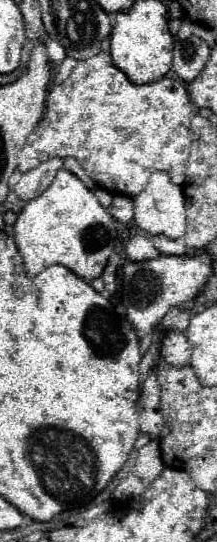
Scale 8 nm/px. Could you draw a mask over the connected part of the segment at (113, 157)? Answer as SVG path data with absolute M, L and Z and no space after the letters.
M98 52L88 60L80 60L66 82L54 86L48 92L48 108L42 122L34 128L28 136L24 148L18 154L18 170L28 172L38 164L60 156L68 158L74 156L86 174L98 182L100 188L108 190L110 194L122 194L128 198L136 198L152 172L164 170L174 184L182 184L186 180L184 168L190 156L192 132L190 132L190 118L196 106L188 96L186 84L178 78L164 76L150 84L134 84L130 78L118 70L106 52Z

